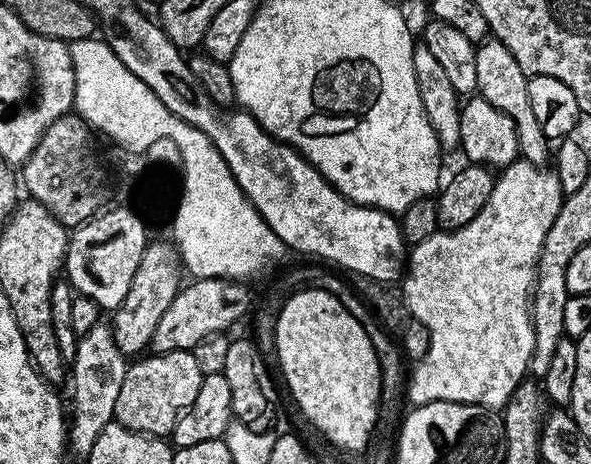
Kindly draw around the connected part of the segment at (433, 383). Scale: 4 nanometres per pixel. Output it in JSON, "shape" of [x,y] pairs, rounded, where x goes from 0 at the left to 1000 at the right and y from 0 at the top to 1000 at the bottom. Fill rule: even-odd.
{"shape":[[[876,343],[854,358],[839,375],[839,384],[841,392],[831,412],[831,429],[824,429],[817,455],[810,455],[810,463],[804,463],[804,472],[797,472],[797,481],[790,481],[790,489],[736,500],[723,515],[716,515],[716,524],[701,528],[690,539],[689,569],[682,582],[682,603],[677,608],[675,621],[685,636],[685,651],[697,688],[716,696],[716,703],[723,705],[723,713],[728,716],[728,752],[717,772],[697,789],[695,810],[689,821],[689,864],[694,875],[704,877],[738,864],[768,864],[785,873],[814,873],[819,881],[848,886],[853,884],[865,851],[875,841],[875,832],[890,819],[895,804],[895,776],[905,748],[898,642],[902,616],[909,603],[909,569],[912,550],[919,541],[919,519],[926,515],[926,502],[932,498],[939,468],[946,463],[946,446],[953,431],[949,384],[934,362],[902,356],[887,343]]]}

